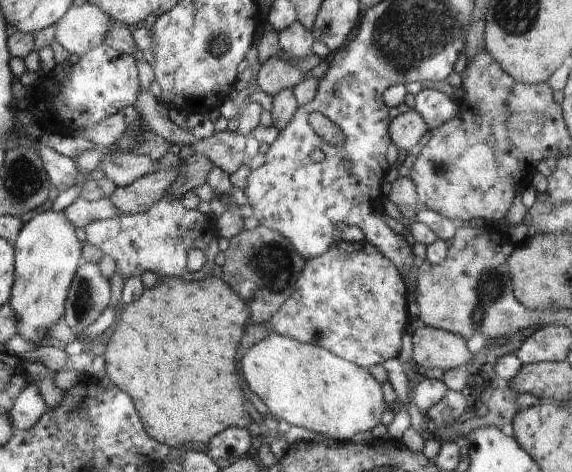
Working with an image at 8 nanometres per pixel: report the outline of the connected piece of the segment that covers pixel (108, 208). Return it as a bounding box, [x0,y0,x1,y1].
[64,196,120,230]

